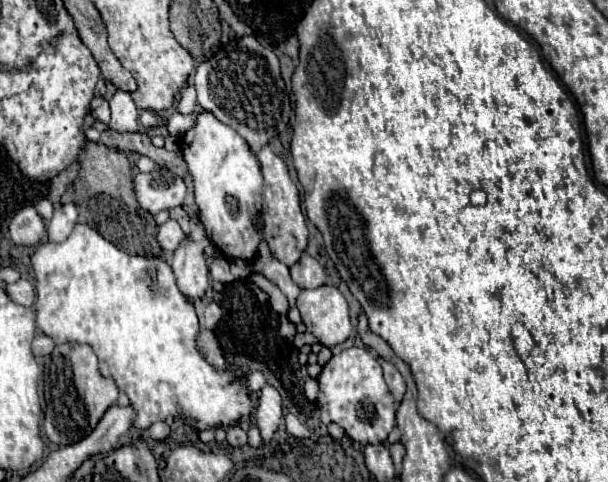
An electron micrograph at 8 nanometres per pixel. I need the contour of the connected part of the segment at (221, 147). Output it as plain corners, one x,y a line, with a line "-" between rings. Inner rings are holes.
201,111
195,125
181,137
181,153
193,177
195,203
199,207
199,219
205,225
213,245
227,257
239,257
253,261
261,233
253,225
253,217
261,211
263,177
257,159
251,155
245,139
221,123
213,113

